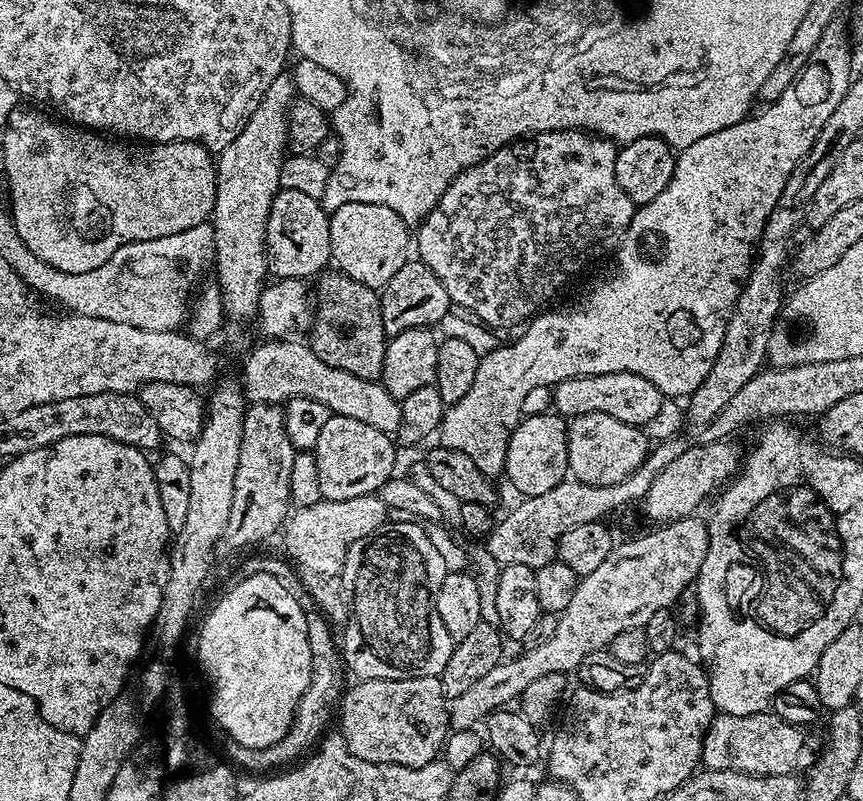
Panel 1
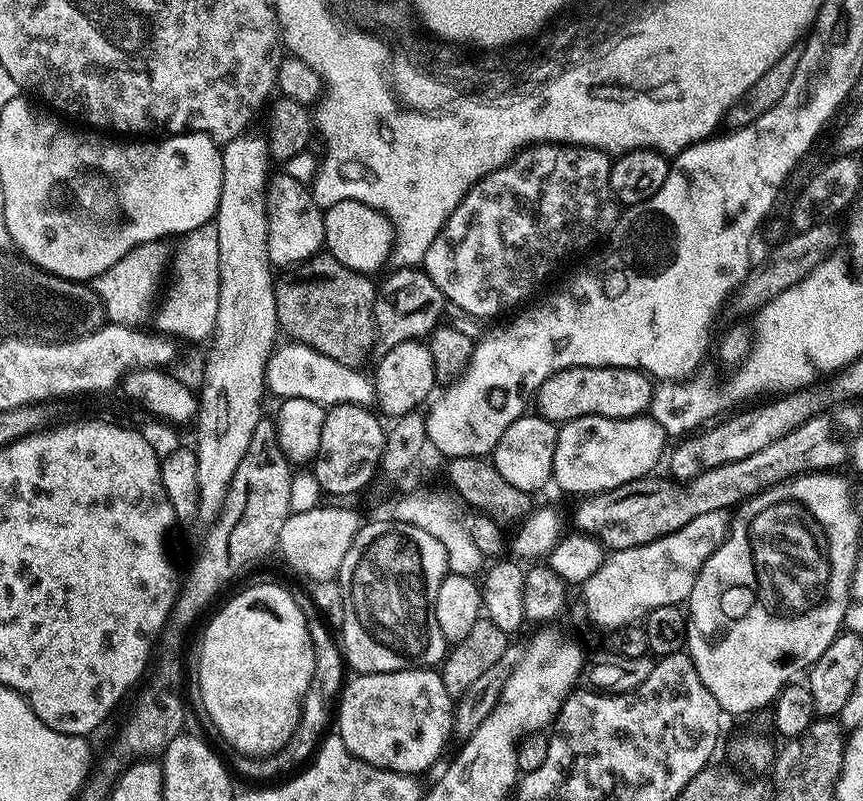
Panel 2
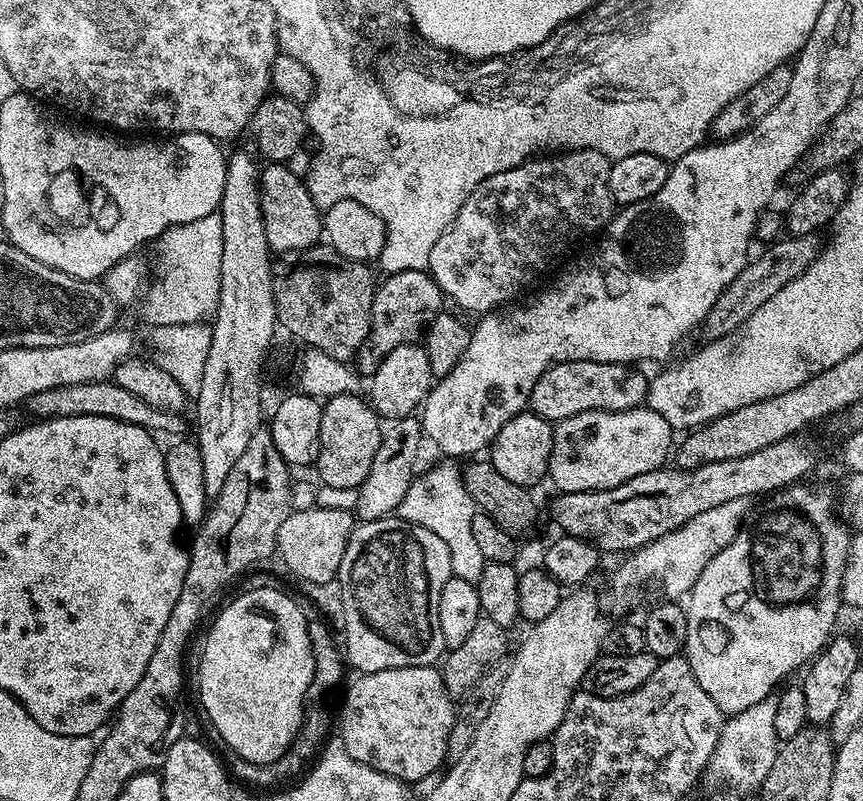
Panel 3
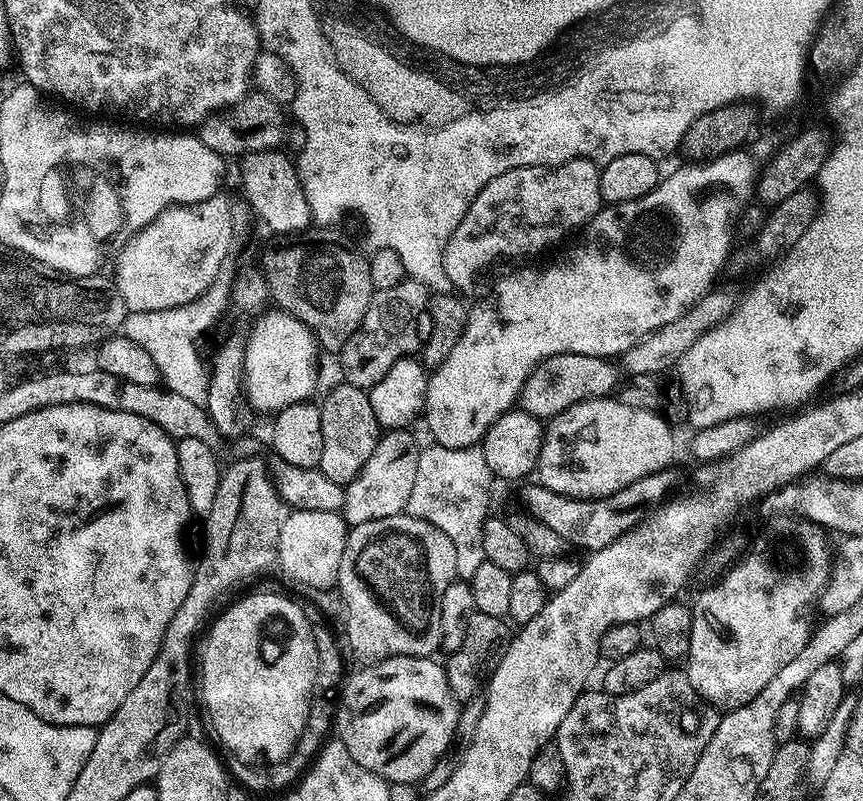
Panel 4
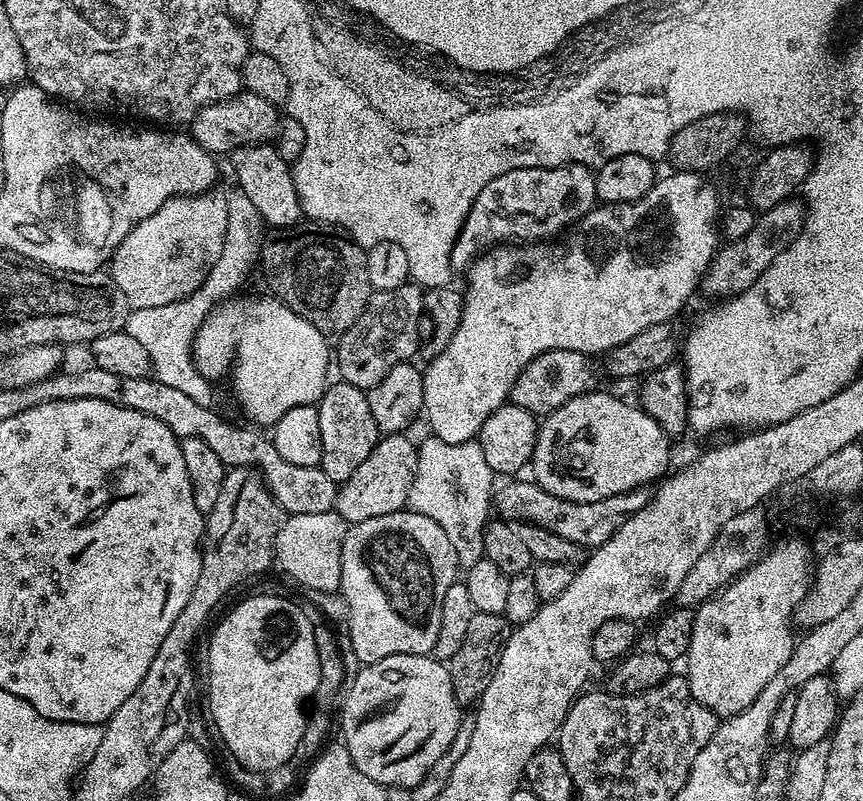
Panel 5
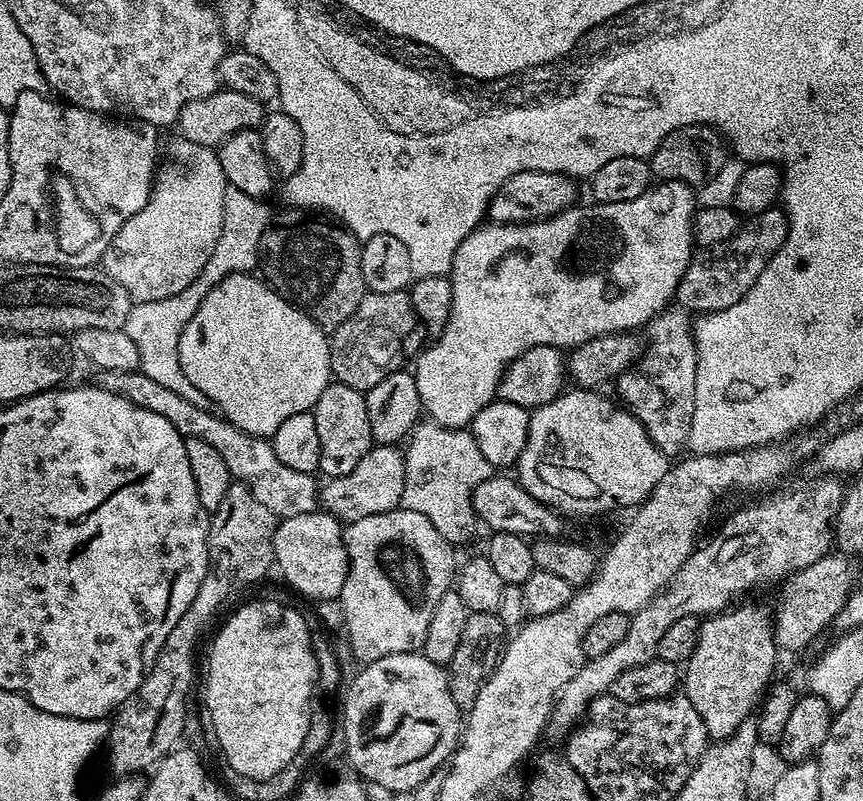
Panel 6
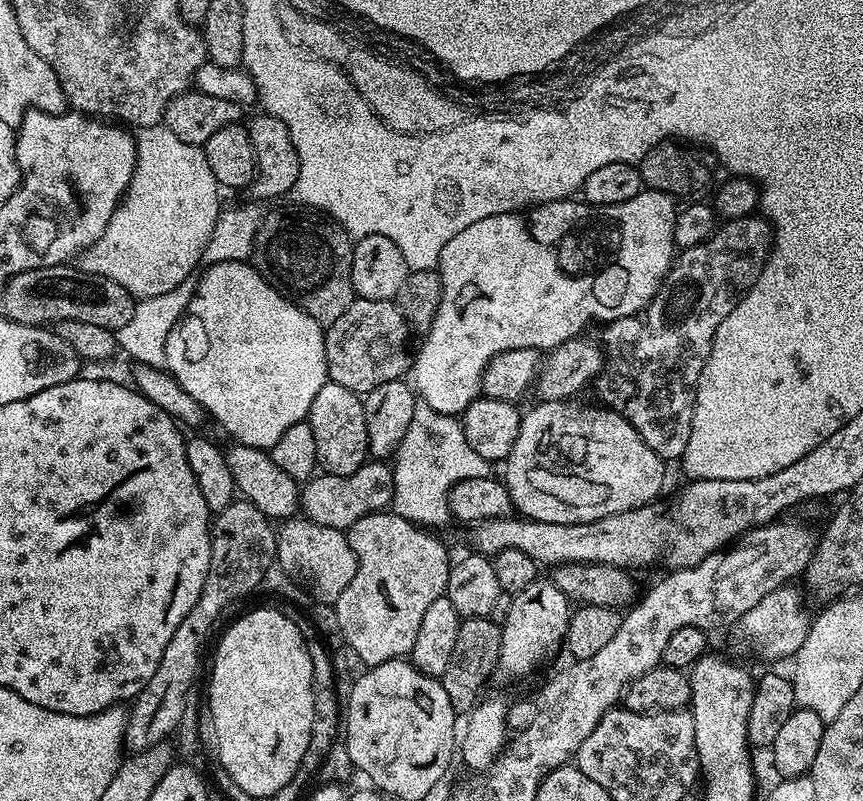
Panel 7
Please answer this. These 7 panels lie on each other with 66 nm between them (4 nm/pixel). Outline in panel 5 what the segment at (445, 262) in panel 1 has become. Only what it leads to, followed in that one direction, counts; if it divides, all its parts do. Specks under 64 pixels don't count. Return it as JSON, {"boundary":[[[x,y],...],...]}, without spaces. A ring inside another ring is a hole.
{"boundary":[[[565,164],[563,168],[519,168],[498,174],[474,198],[470,214],[452,247],[452,267],[466,270],[476,257],[497,244],[523,246],[548,242],[551,236],[571,229],[577,220],[597,207],[596,173],[584,164]]]}

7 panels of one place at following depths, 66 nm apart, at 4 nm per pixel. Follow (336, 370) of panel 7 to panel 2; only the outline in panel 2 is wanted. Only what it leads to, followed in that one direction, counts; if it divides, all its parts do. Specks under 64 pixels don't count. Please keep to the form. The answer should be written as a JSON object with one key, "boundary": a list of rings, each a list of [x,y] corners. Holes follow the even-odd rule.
{"boundary":[[[409,266],[407,268],[396,268],[385,278],[379,281],[376,289],[376,301],[374,302],[374,322],[376,323],[376,335],[381,349],[387,350],[398,346],[398,342],[407,340],[418,340],[431,336],[432,331],[441,323],[440,315],[446,309],[446,301],[442,290],[434,286],[434,282],[419,267]]]}

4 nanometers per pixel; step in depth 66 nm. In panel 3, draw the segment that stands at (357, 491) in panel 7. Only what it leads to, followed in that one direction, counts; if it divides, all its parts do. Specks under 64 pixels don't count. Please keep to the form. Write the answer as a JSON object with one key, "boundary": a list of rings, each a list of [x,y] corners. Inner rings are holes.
{"boundary":[[[415,415],[391,421],[381,431],[378,454],[374,454],[374,466],[370,466],[370,474],[366,474],[366,478],[360,483],[358,502],[354,509],[357,521],[381,520],[383,516],[395,513],[402,498],[406,498],[406,490],[410,490],[412,485],[417,471],[416,459],[420,456],[420,440],[424,439],[424,429]]]}

